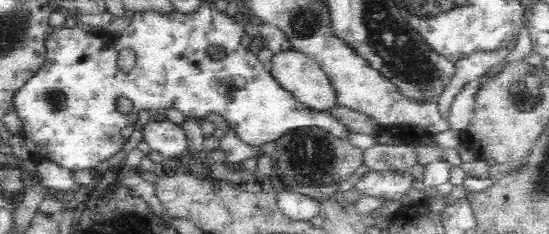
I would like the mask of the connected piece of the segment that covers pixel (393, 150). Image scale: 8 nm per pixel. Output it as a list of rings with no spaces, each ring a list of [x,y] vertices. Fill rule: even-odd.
[[[376,143],[362,152],[361,165],[370,171],[406,171],[417,162],[414,149],[406,144]]]

